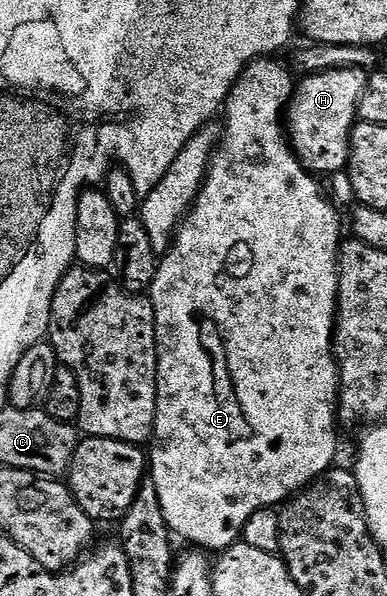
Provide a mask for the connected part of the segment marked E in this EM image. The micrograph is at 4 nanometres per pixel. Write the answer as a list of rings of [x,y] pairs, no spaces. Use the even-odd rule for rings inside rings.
[[[274,57],[255,59],[242,70],[238,82],[230,90],[224,108],[226,124],[221,124],[221,138],[210,157],[206,179],[194,198],[194,206],[178,224],[170,247],[161,256],[148,290],[150,304],[154,306],[154,328],[158,342],[158,396],[152,446],[148,451],[148,479],[156,485],[156,493],[160,493],[160,509],[164,509],[164,521],[170,526],[171,532],[207,553],[221,553],[239,542],[244,525],[252,513],[265,507],[277,508],[283,501],[297,495],[302,488],[309,487],[335,466],[334,458],[338,455],[340,412],[338,363],[334,359],[334,325],[338,314],[338,252],[344,234],[338,211],[326,200],[318,184],[321,182],[302,166],[290,148],[284,126],[284,109],[290,106],[290,98],[294,95],[296,75],[289,66],[286,68],[276,60]]]

